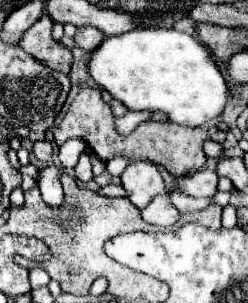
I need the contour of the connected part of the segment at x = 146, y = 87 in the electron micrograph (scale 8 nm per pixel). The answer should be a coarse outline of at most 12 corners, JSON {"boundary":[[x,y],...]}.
{"boundary":[[176,29],[112,35],[90,77],[132,111],[200,127],[228,87]]}

